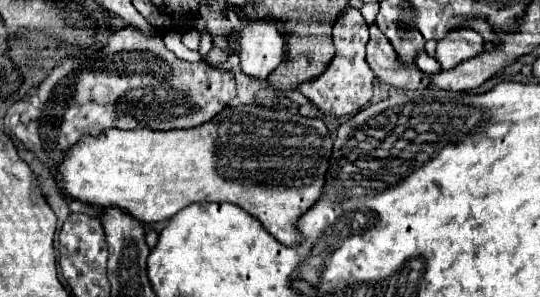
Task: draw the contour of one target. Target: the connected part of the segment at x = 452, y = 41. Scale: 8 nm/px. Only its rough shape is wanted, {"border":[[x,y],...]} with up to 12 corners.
{"border":[[454,28],[438,40],[434,58],[442,70],[484,50],[478,32]]}

